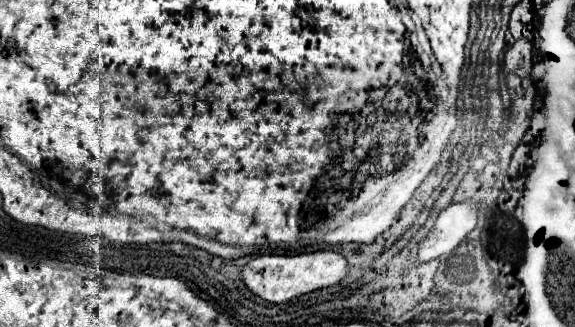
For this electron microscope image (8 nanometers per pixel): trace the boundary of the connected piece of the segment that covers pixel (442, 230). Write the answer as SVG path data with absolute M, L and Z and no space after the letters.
M472 200L444 208L432 230L420 240L416 262L430 262L452 252L466 238L466 234L474 230L476 214L478 206Z

